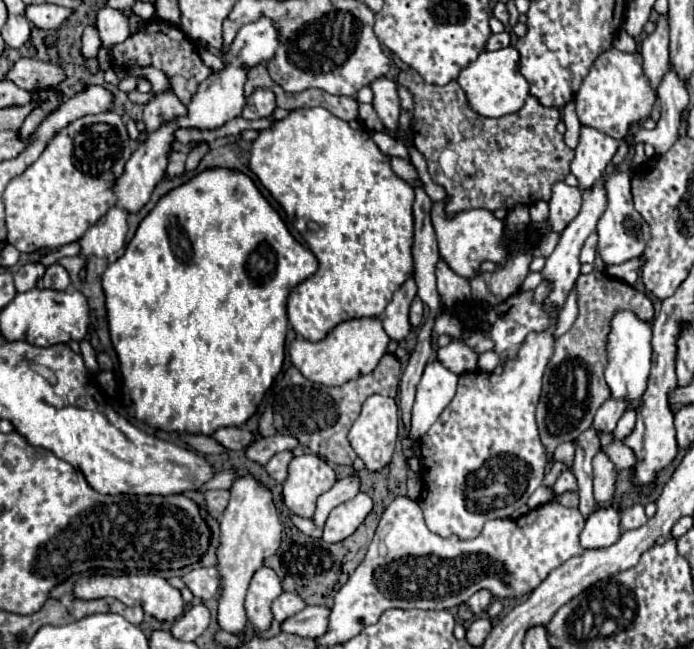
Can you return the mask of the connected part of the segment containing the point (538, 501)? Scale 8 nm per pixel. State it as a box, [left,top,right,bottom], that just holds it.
[527,486,553,510]

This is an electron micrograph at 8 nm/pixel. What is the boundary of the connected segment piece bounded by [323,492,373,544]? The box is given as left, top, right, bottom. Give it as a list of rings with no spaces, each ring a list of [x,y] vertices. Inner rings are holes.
[[[359,492],[355,498],[339,504],[331,510],[325,528],[323,528],[323,542],[335,544],[345,538],[349,538],[361,522],[367,518],[367,514],[373,510],[373,500],[369,494]]]

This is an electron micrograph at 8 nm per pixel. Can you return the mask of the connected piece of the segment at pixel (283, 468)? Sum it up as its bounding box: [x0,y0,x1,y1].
[265,452,293,482]

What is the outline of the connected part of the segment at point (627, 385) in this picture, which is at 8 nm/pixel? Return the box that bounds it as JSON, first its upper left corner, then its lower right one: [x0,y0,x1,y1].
[605,310,651,408]

